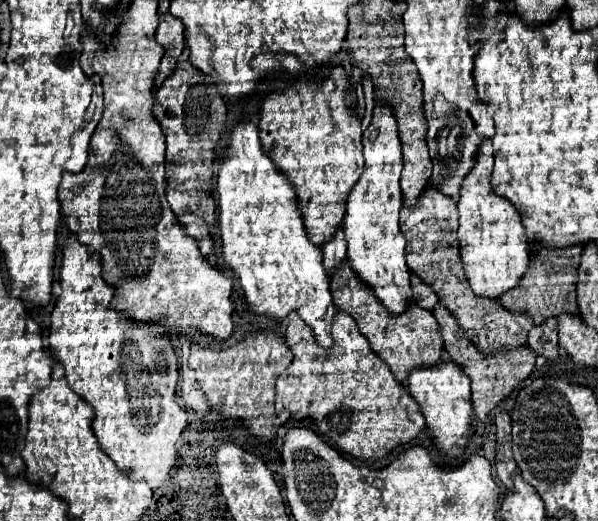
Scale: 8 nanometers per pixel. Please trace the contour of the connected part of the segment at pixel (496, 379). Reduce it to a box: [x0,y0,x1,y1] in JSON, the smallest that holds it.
[434,304,536,422]

